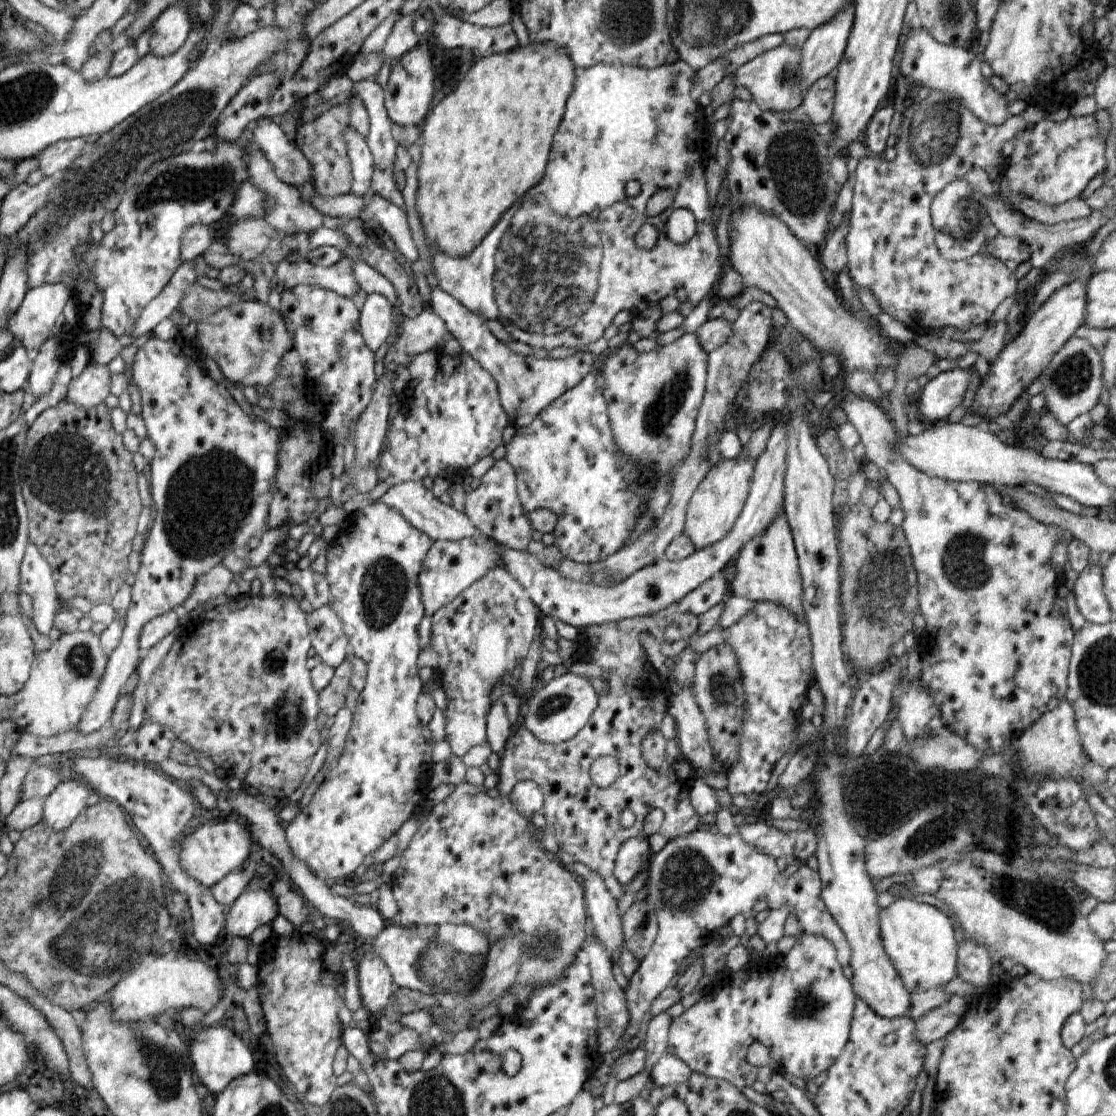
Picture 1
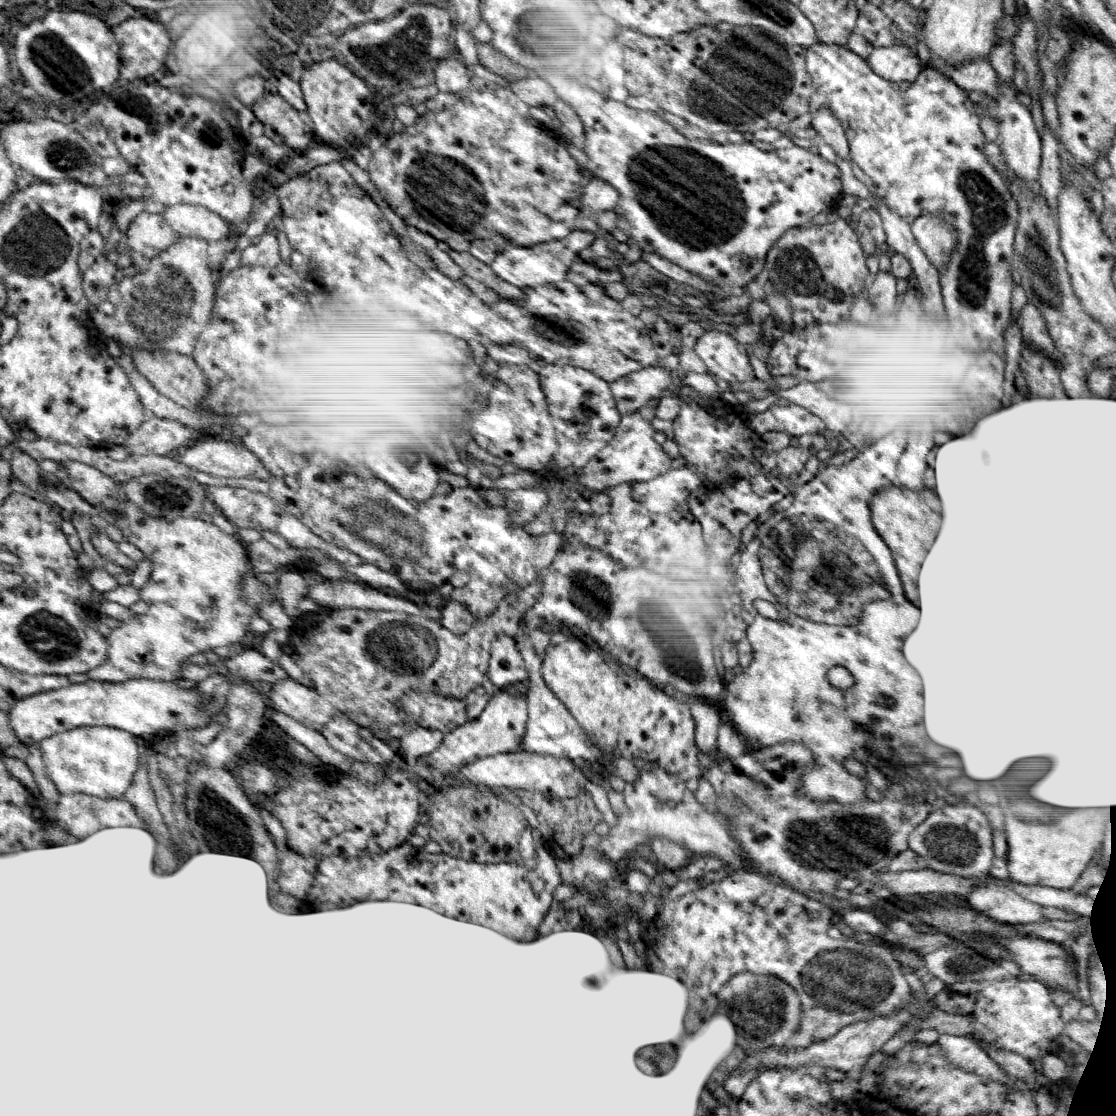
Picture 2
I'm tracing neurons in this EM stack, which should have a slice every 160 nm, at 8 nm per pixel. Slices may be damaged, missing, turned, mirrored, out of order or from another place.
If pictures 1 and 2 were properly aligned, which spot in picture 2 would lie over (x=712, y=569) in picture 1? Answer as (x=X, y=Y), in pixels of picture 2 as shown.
(x=521, y=649)

